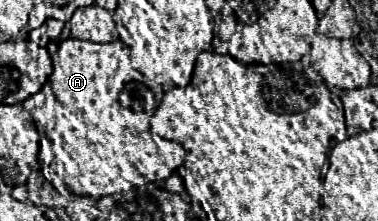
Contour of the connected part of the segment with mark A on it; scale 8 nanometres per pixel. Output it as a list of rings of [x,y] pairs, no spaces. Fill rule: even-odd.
[[[69,37],[51,55],[51,69],[51,79],[23,101],[23,109],[39,131],[41,173],[61,195],[101,199],[157,179],[167,179],[183,165],[187,151],[179,143],[159,139],[149,131],[149,119],[163,97],[161,85],[131,67],[129,49],[121,41],[93,43]]]

